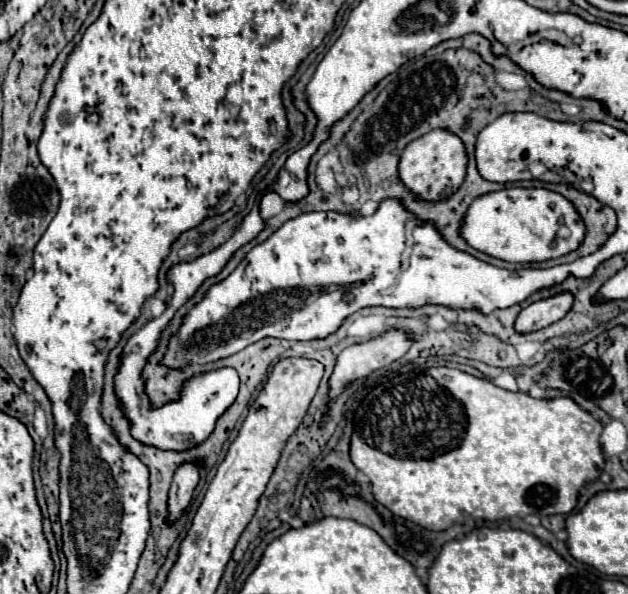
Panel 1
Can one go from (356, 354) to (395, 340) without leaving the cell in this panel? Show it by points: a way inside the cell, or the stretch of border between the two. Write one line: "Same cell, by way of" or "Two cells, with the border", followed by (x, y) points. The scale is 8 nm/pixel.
Same cell, by way of (376, 348)

